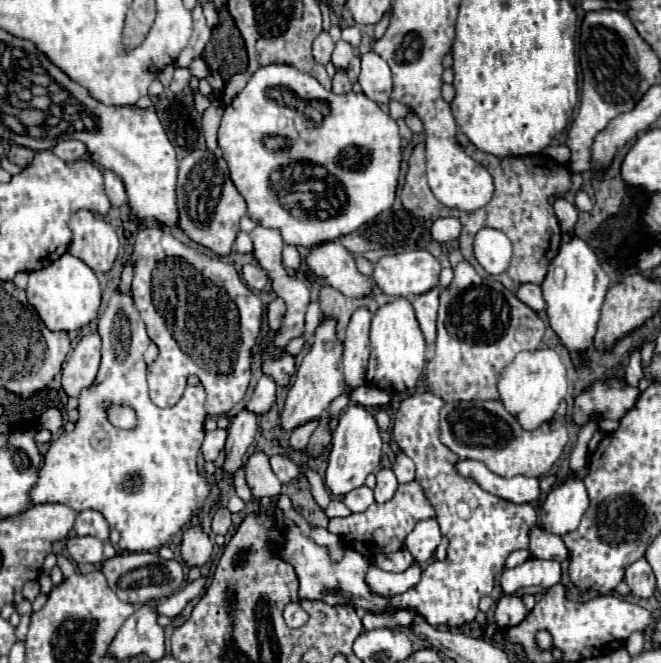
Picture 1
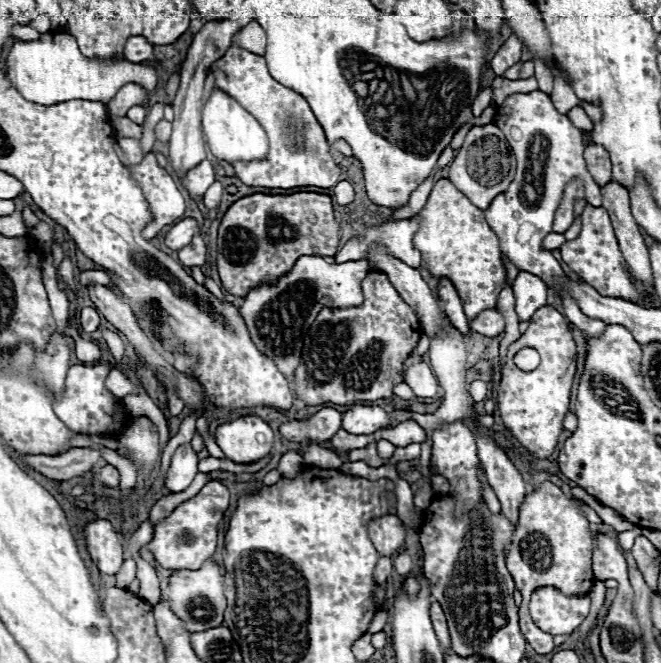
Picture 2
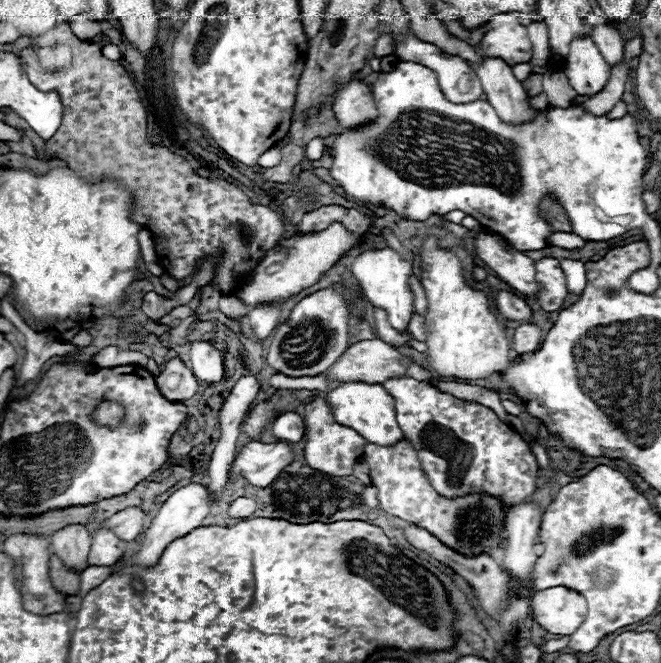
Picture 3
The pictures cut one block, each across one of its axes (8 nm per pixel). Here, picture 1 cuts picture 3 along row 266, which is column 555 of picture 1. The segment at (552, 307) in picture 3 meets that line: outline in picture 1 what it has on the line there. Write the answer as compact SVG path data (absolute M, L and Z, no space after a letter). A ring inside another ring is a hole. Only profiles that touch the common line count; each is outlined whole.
M534 528L530 532L530 548L528 550L534 558L542 558L542 560L564 562L570 558L570 550L564 546L564 540L560 536L544 532L542 528Z

